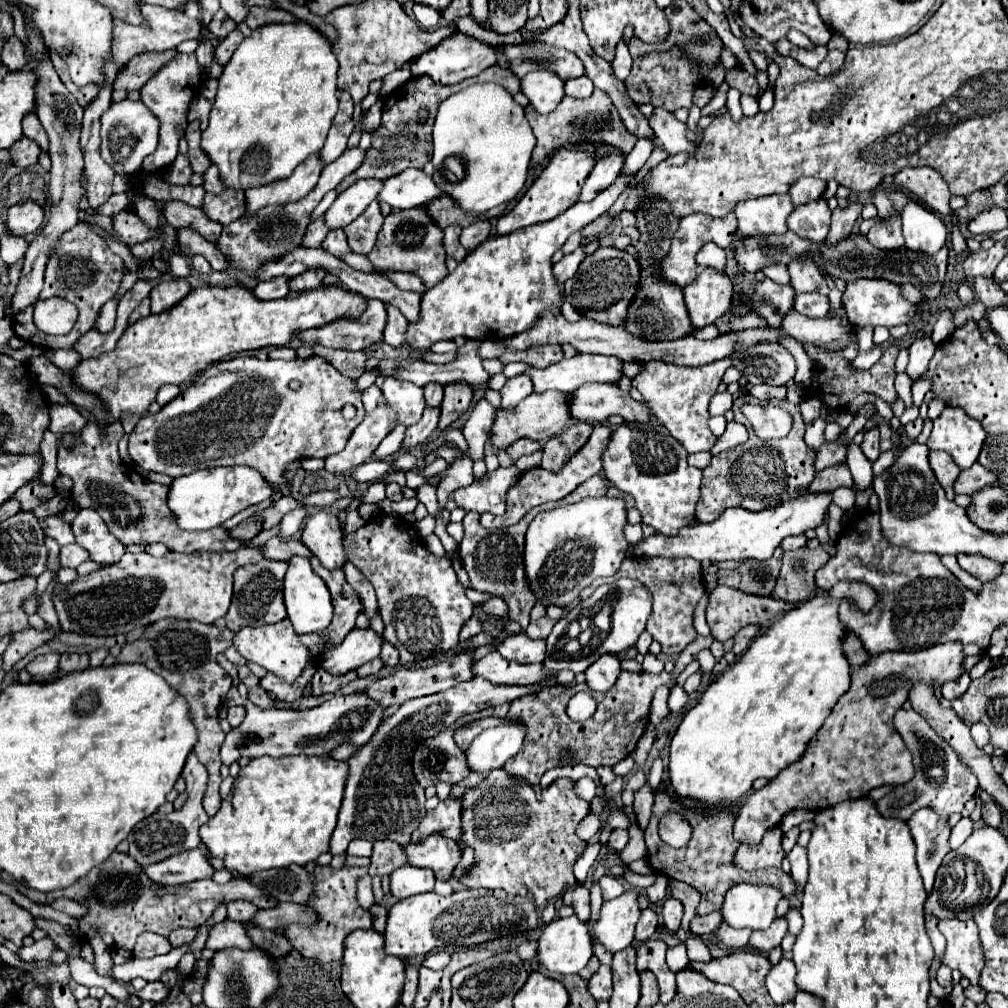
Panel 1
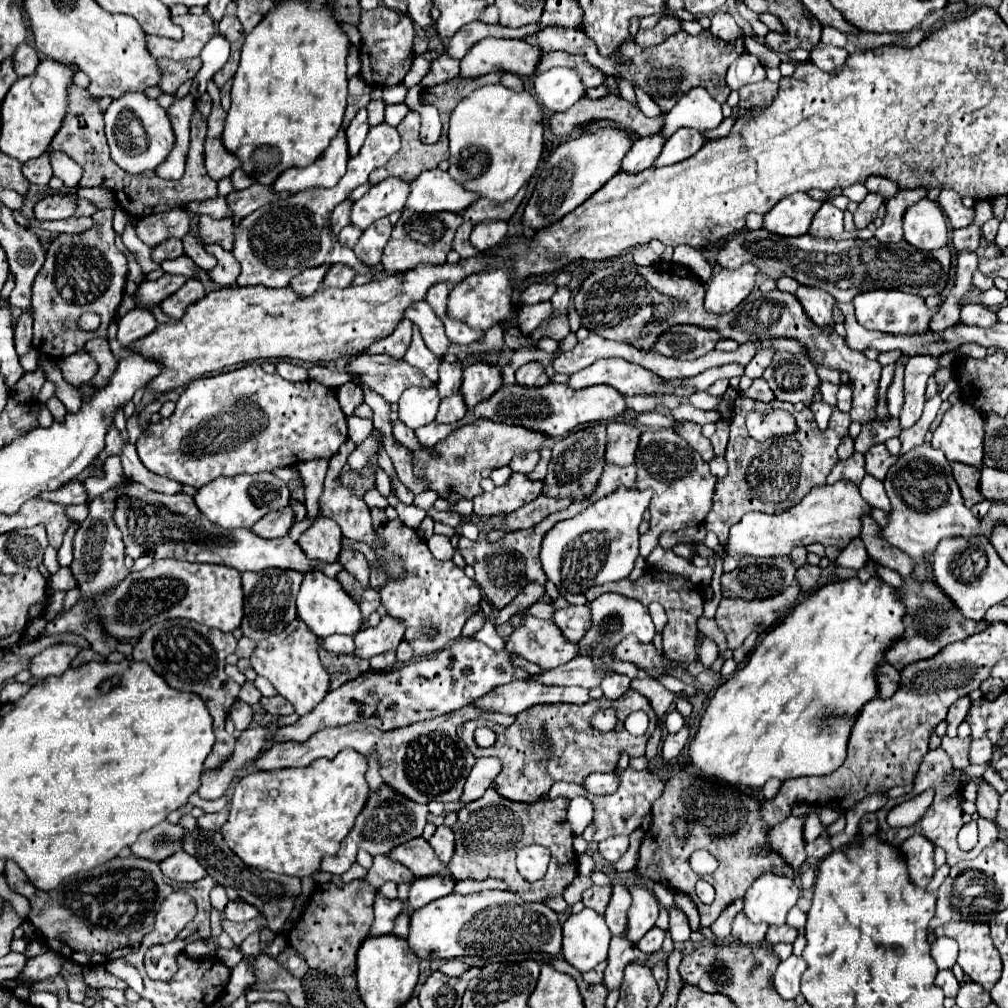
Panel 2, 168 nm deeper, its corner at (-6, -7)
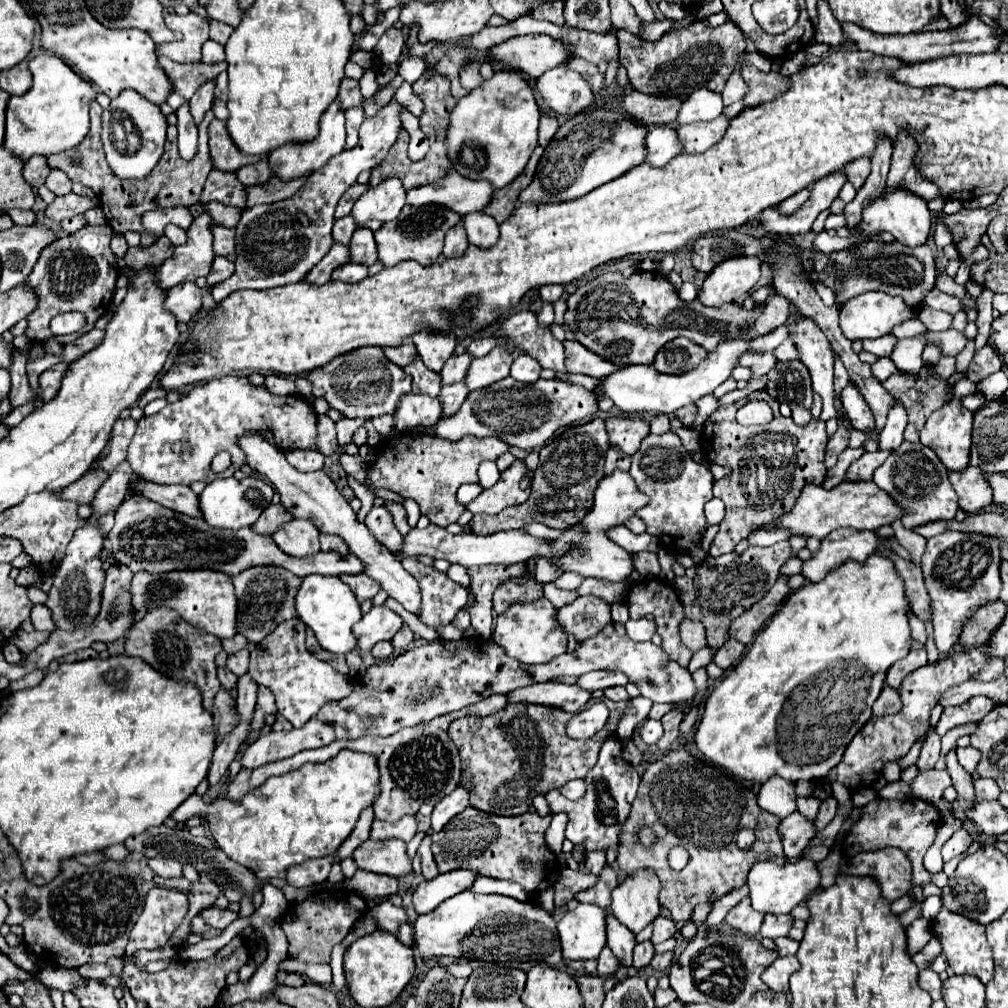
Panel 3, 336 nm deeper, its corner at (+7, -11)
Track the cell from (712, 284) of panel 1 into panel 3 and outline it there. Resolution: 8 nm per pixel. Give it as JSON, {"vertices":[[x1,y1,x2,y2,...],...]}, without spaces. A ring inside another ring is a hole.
{"vertices":[[733,257,721,261,705,279,699,301,709,307,737,301,747,295,761,277,761,261,757,257]]}

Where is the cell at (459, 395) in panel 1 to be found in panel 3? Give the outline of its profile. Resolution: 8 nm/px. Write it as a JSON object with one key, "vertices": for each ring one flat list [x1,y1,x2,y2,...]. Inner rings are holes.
{"vertices":[[499,345,485,357,473,359,473,363,467,371,465,383,471,391,487,387,491,383,497,383,509,375,511,363,513,363,513,355,503,345]]}

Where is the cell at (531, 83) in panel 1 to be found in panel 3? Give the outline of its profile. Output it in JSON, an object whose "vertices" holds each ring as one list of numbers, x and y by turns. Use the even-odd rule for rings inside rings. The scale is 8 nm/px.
{"vertices":[[565,67,547,71,537,79,537,91,545,105,557,115,581,113,595,101,591,85,577,73]]}

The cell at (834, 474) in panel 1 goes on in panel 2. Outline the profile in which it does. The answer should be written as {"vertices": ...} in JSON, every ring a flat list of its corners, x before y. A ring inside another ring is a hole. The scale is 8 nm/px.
{"vertices":[[854,453,850,459,836,463,836,467,832,469,832,473,826,479,826,485,834,485,836,481,842,481,842,479,852,481,854,485,858,485,864,475,866,475,866,471,864,471,864,455]]}

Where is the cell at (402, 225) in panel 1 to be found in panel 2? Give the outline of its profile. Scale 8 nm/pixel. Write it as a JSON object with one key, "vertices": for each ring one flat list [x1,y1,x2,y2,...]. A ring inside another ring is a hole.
{"vertices":[[402,211,402,217,392,229,390,241,384,247,384,255,382,255,384,269,390,273,402,273,402,271,410,271,420,263,432,263,432,265,446,263,446,255,452,251,452,239,460,223,462,217,450,211,442,211,442,213]]}

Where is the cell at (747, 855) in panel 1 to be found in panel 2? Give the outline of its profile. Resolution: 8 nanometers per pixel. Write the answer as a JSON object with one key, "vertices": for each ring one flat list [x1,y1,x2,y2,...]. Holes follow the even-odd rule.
{"vertices":[[792,815,786,821,782,821,778,827,768,831,766,849,778,853,794,871,806,861,802,825,804,825,804,819]]}

